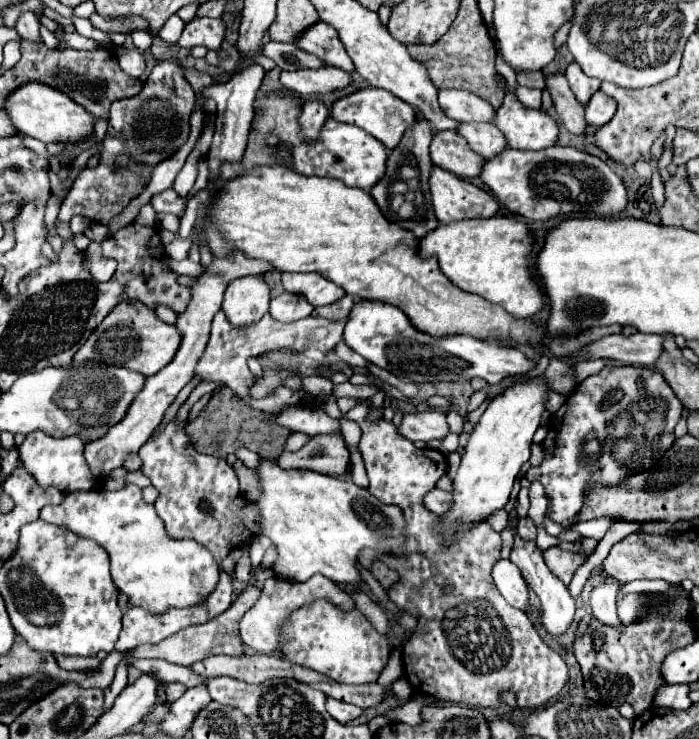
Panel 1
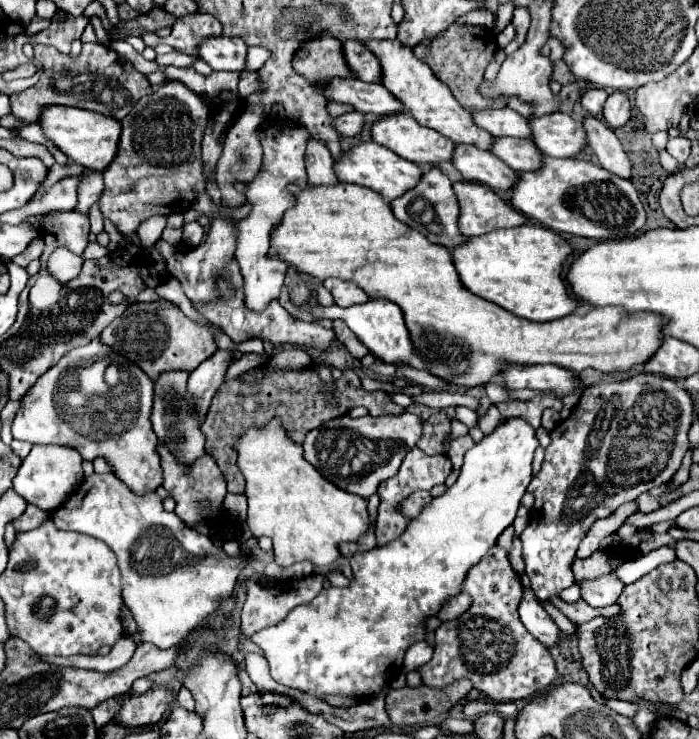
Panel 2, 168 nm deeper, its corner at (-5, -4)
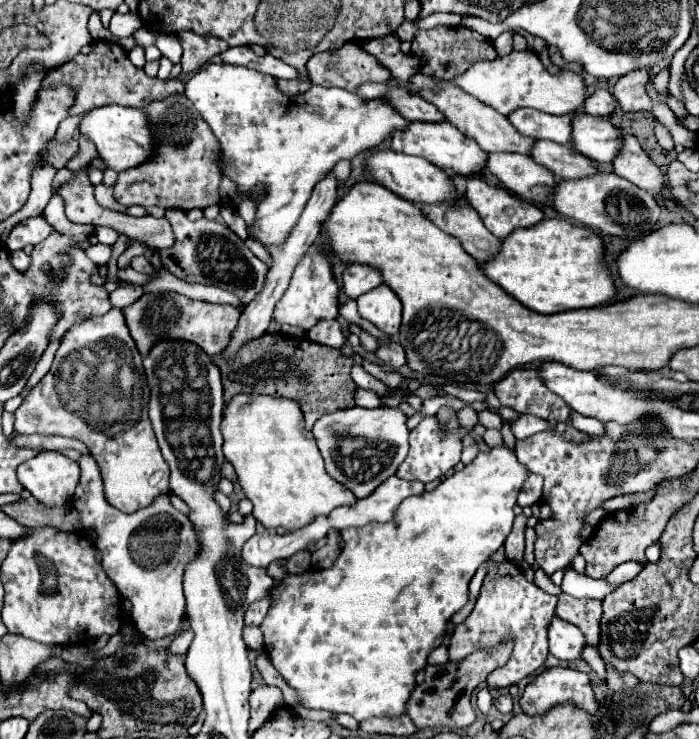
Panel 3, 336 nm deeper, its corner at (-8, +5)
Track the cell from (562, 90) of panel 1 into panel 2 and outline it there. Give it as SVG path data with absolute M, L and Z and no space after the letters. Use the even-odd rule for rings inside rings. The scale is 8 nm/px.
M587 116L583 120L583 126L587 130L589 148L597 154L601 166L605 170L609 170L611 174L631 180L631 162L619 142L619 138L615 136L615 132L605 122L601 122L593 116Z

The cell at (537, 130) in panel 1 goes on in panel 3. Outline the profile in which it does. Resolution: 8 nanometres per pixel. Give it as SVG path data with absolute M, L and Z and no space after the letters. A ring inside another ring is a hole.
M574 113L570 147L592 161L608 163L620 151L620 131L608 117Z

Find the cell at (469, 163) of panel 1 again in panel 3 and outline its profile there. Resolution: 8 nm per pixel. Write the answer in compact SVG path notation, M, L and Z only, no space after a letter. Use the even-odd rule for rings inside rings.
M488 153L484 171L494 175L506 189L536 205L548 205L548 189L556 181L548 169L520 153Z

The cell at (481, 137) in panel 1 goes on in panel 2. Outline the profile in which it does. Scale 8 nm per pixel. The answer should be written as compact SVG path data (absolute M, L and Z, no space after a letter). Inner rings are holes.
M495 138L491 152L517 172L537 170L537 166L541 166L541 158L545 158L545 154L537 150L535 142L521 138Z

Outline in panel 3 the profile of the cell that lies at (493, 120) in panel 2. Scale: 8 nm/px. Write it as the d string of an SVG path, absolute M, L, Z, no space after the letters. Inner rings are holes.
M516 109L510 115L506 115L508 121L516 127L518 133L532 137L532 139L548 139L562 145L568 145L570 141L570 119L572 115L548 115L536 109Z

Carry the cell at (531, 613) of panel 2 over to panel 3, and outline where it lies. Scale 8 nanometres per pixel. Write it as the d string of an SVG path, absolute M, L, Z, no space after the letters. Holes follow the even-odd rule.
M552 617L548 623L548 643L550 653L558 659L580 659L580 649L586 645L584 635L576 625L570 625L558 617Z

